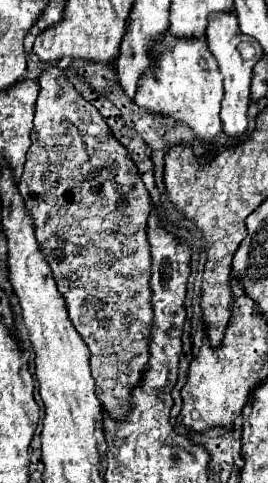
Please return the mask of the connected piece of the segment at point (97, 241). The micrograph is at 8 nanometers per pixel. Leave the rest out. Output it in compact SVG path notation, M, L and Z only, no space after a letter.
M56 62L44 64L38 76L40 94L32 128L32 146L26 156L24 174L18 182L20 194L36 226L36 238L46 256L60 294L66 298L70 320L92 352L90 368L96 380L96 396L112 418L124 418L132 410L132 388L148 364L152 328L150 304L150 246L146 220L150 196L144 188L128 152L102 120L100 112L86 102Z

